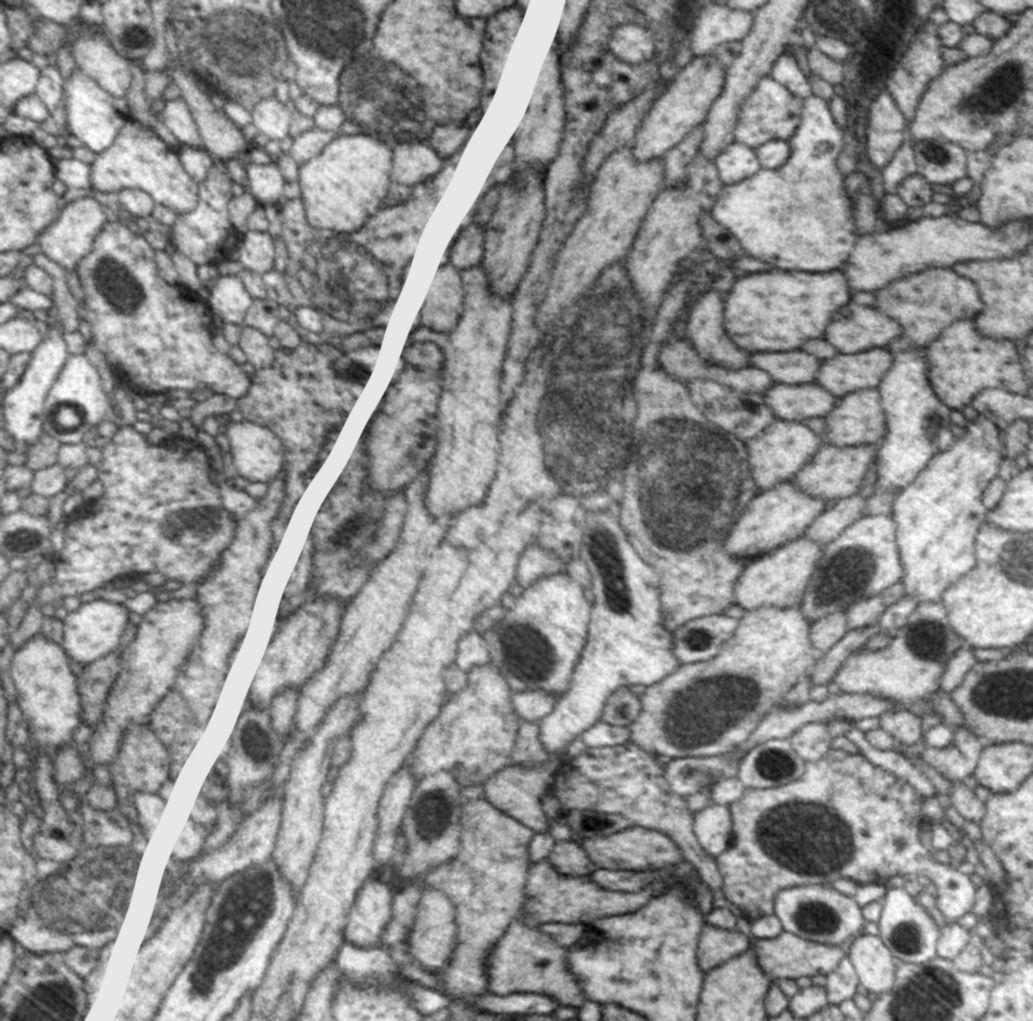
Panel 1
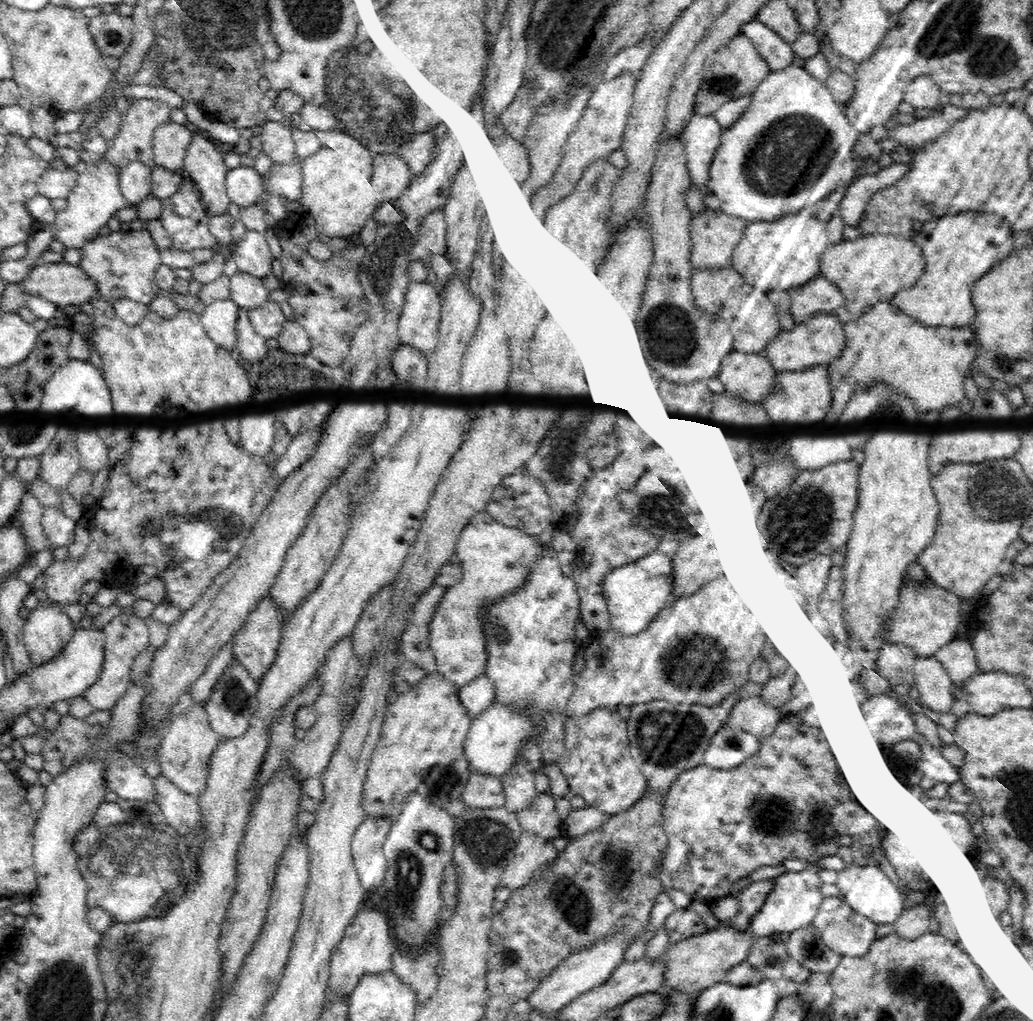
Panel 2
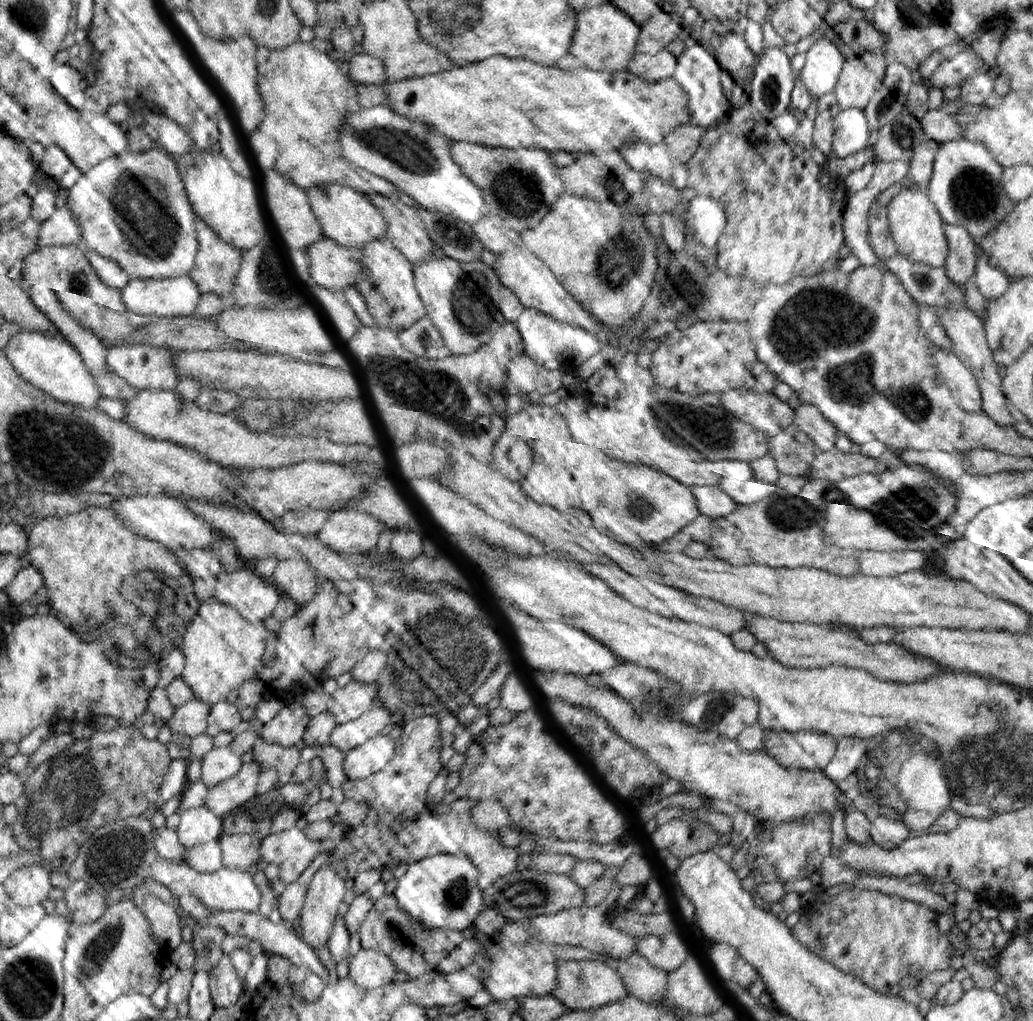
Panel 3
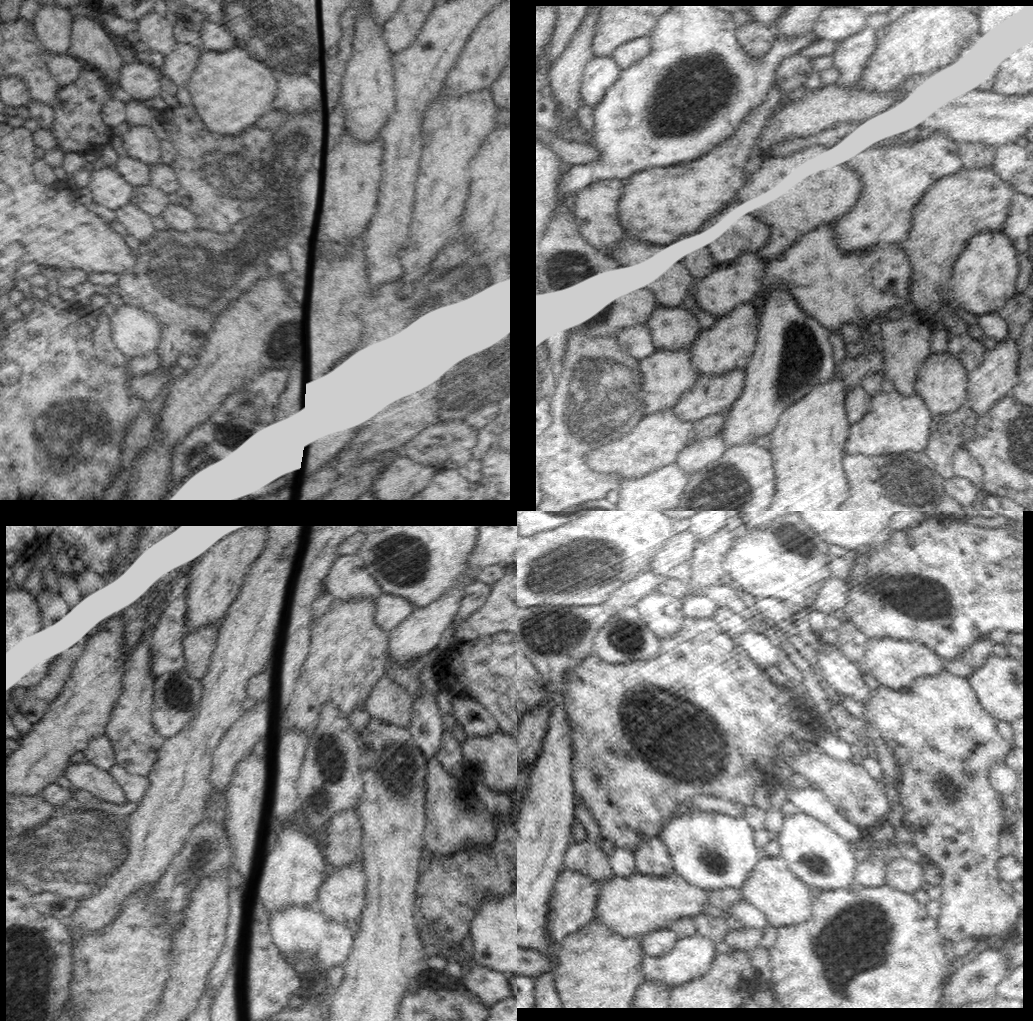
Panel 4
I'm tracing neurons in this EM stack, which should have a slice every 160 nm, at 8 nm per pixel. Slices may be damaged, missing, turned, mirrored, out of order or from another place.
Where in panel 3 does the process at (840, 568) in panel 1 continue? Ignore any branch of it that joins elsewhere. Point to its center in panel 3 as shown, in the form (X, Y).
(521, 184)

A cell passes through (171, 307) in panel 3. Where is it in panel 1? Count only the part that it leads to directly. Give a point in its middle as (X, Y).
(736, 164)

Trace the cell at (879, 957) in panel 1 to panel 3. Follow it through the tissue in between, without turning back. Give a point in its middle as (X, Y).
(859, 78)

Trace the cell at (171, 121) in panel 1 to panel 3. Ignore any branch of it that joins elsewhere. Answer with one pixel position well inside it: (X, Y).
(199, 825)

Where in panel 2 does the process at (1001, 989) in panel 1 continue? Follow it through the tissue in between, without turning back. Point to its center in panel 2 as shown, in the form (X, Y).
(1026, 794)

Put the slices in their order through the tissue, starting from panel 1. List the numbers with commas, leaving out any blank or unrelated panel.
1, 4, 2, 3

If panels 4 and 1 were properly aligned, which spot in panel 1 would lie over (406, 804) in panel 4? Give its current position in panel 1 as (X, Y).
(509, 882)

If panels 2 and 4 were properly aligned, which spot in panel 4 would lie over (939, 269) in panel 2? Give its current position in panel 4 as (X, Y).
(862, 208)

